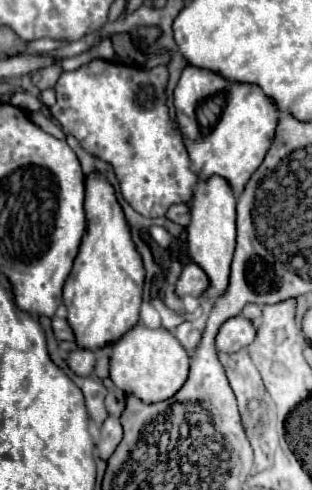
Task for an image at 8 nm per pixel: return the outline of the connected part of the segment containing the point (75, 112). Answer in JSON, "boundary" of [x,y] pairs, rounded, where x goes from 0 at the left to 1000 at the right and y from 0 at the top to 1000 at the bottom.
{"boundary":[[[295,120],[244,145],[199,149],[179,169],[186,206],[173,218],[160,218],[167,235],[192,247],[205,267],[231,271],[282,312],[301,312],[308,320],[359,333],[397,406],[462,443],[519,443],[545,418],[603,414],[622,390],[622,373],[635,369],[635,357],[609,341],[583,267],[538,239],[532,178],[538,141],[519,133],[468,145],[429,133]]]}

